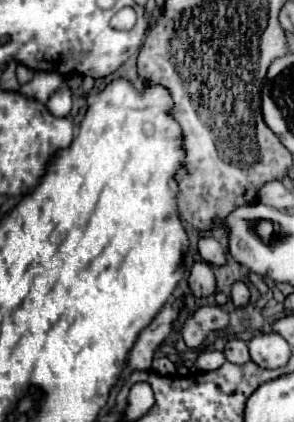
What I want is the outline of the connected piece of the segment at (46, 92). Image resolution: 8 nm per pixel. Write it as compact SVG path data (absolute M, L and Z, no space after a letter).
M35 72L33 80L25 86L21 86L19 92L25 94L27 98L47 102L47 96L51 96L59 86L61 86L61 82L57 82L55 72Z

